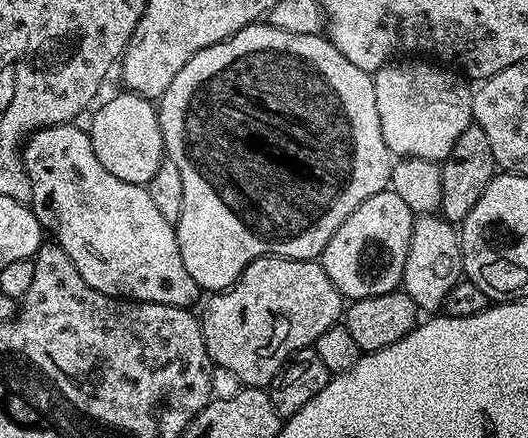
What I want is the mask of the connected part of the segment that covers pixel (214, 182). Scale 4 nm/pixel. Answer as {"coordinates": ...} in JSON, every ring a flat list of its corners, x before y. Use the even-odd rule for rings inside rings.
{"coordinates":[[269,23,245,25,228,39,192,55,192,59,180,67,180,75,168,83,168,91,164,91,156,108,165,156,176,163,180,179,184,182,184,211,180,211,180,219,176,222,180,255,184,259,184,267,188,267,188,275,196,279,202,291,227,289,242,274,244,267,248,267,248,263,261,257,291,257,301,261,321,258,324,247,332,235,336,235,344,219,348,219,360,203,383,192,390,183,392,154,384,143,384,131,380,131,380,111,376,111,373,76,360,71,356,63,348,63,330,40,317,33,292,35,292,31,280,31]]}

